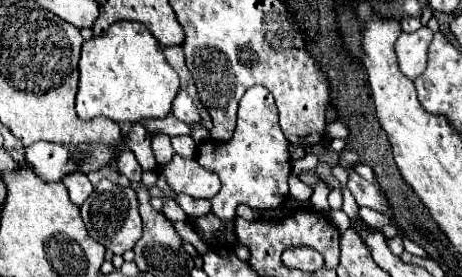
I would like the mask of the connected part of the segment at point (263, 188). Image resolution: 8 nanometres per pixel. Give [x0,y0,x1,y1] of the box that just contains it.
[197,85,291,221]

